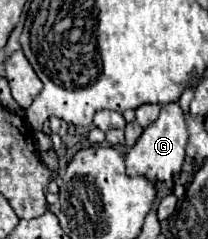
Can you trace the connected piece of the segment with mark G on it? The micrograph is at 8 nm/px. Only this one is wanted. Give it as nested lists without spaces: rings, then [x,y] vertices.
[[[178,103],[162,105],[160,117],[148,129],[144,129],[136,145],[126,153],[126,175],[146,177],[152,183],[176,179],[184,165],[186,143],[188,143],[188,131],[186,131],[182,109],[178,107]]]

